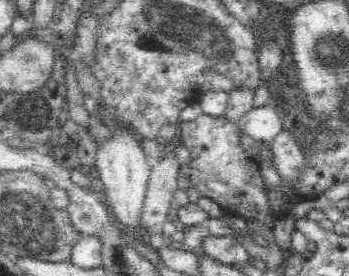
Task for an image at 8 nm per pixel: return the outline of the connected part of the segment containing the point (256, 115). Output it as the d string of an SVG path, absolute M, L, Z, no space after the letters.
M268 104L250 110L246 117L240 119L239 128L254 140L271 145L274 137L282 130L282 120L275 108Z

